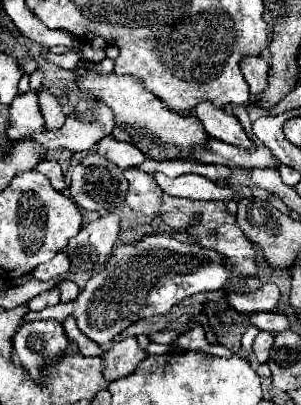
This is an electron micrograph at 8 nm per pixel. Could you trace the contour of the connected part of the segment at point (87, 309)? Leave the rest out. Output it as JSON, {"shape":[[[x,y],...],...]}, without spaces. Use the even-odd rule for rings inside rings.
{"shape":[[[147,235],[135,243],[117,245],[117,249],[113,251],[105,269],[87,281],[85,289],[79,293],[79,297],[75,301],[59,303],[55,307],[47,307],[47,309],[37,311],[37,313],[29,311],[25,315],[25,321],[55,319],[55,321],[63,323],[67,317],[73,317],[77,321],[77,327],[89,339],[103,345],[103,343],[109,343],[111,339],[115,339],[133,321],[139,321],[139,319],[149,317],[149,315],[165,315],[171,311],[173,305],[181,303],[185,297],[205,293],[205,291],[219,291],[229,279],[231,279],[231,271],[223,265],[223,259],[219,253],[215,253],[211,249],[203,249],[195,243],[181,243],[169,235]]]}

